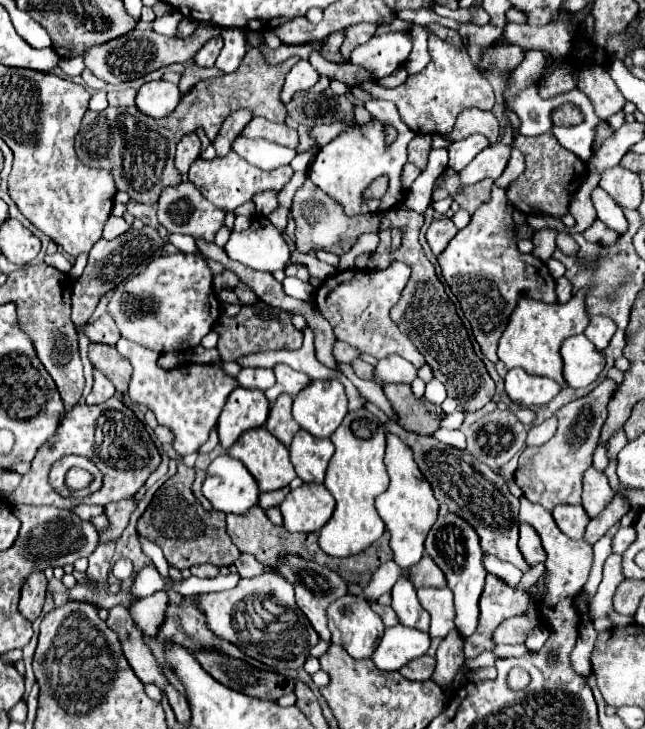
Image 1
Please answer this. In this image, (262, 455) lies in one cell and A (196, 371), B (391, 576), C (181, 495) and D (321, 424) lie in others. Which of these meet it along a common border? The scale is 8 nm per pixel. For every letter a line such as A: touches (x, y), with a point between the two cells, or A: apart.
A: apart
B: apart
C: apart
D: apart

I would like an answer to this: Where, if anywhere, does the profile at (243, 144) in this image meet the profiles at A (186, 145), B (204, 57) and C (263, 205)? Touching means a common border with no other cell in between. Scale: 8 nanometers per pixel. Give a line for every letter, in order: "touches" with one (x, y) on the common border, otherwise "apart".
A: apart
B: apart
C: apart

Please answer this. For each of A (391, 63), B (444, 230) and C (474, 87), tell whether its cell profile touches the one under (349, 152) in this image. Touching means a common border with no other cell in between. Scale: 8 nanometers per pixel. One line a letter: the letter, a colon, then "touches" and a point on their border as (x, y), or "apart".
A: apart
B: apart
C: touches (398, 112)

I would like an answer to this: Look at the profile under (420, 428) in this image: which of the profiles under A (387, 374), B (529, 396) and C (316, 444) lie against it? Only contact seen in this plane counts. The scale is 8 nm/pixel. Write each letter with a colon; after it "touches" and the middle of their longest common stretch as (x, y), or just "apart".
A: touches (396, 383)
B: apart
C: apart

